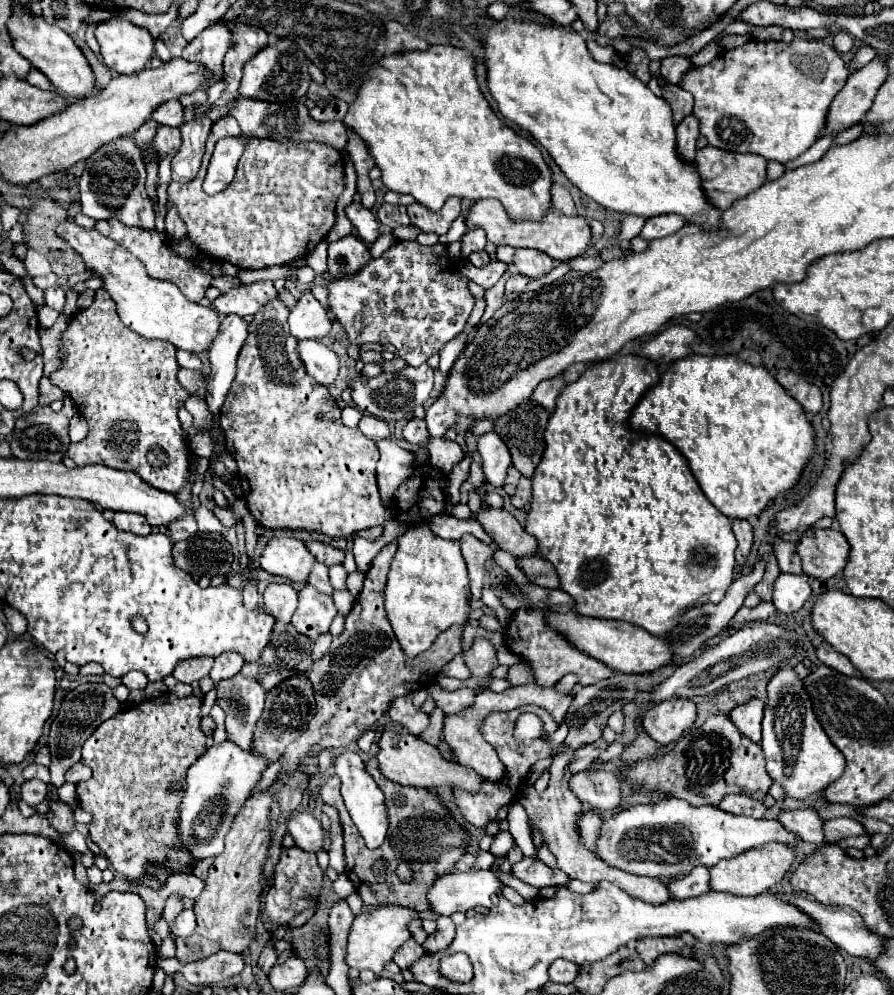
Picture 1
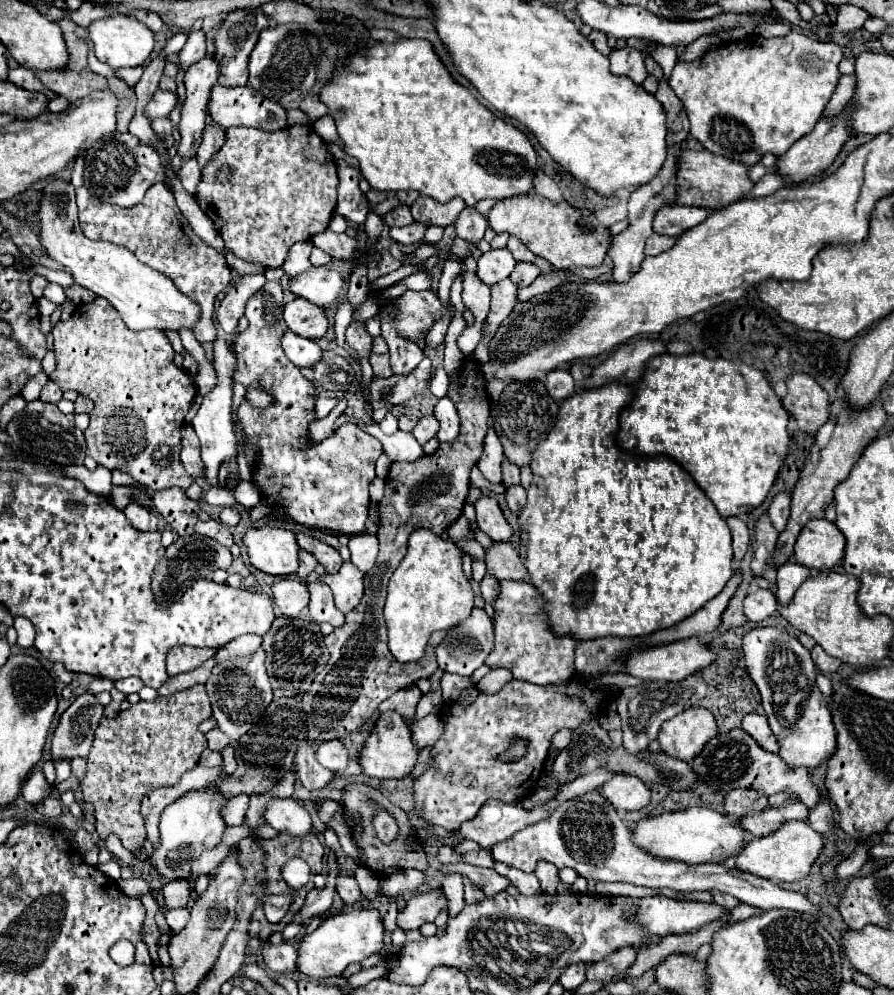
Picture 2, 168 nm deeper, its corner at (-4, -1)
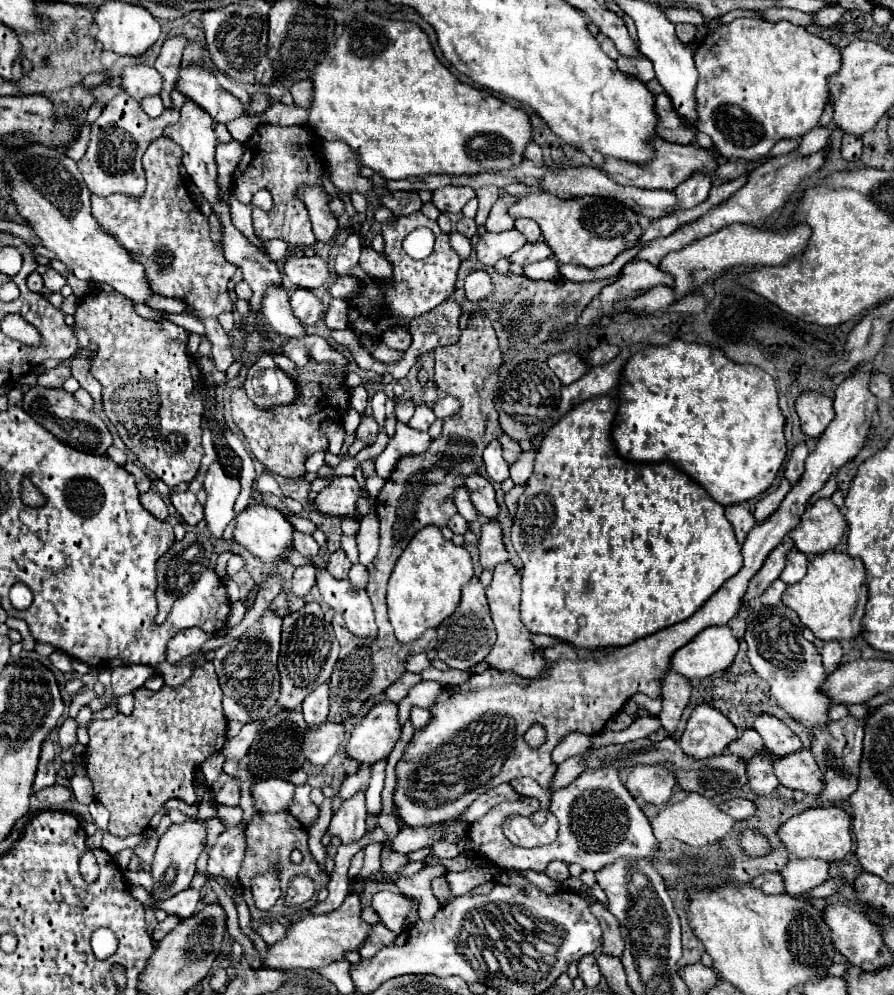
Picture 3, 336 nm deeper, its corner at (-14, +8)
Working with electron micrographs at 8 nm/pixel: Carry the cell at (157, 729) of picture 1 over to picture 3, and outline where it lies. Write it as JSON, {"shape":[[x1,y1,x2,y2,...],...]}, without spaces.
{"shape":[[212,662,196,668,192,676,176,688,162,686,162,690,158,692,152,692,144,686,136,688,134,710,128,716,116,714,112,720,92,720,88,724,90,742,84,754,86,772,94,784,96,800,110,812,108,830,120,838,140,834,148,828,150,818,156,814,156,810,160,810,168,800,178,798,186,804,196,804,194,776,208,756,222,750,226,742,226,728,228,720,222,712,222,692]]}

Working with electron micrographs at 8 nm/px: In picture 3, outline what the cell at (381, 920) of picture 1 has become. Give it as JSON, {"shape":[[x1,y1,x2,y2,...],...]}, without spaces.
{"shape":[[350,892,338,910,322,916,306,914,306,918,288,924,284,940,268,946,268,952,260,960,262,966,266,968,282,968,282,970,324,968,336,960,342,960,346,950,358,950,366,934,368,934,368,924,360,918,358,894]]}

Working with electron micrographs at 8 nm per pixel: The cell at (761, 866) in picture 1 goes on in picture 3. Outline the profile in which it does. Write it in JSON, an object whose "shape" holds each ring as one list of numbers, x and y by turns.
{"shape":[[836,804,818,806,818,808,810,808,794,818,790,818,778,830,778,836,784,842,784,846,788,848,788,852,794,854,796,858,822,858,822,860,834,862,834,860,842,860,852,848,850,822,852,822,852,816,842,806,836,806]]}

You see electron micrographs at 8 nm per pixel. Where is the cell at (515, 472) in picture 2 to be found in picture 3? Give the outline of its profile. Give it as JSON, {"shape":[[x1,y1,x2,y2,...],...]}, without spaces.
{"shape":[[500,434,498,436,498,442,502,444,502,456,504,456,504,460,508,462,508,464,512,464,512,462,516,462,516,458,520,456,520,446,518,446,518,442,516,440,512,440,510,436,506,436,506,434]]}

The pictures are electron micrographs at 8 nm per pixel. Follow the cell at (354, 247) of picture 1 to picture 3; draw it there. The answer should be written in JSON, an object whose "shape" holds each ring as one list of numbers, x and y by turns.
{"shape":[[308,186,308,188,300,188,300,200,304,200,304,206,308,208,310,220,314,224,316,240,330,242,338,228,338,220,332,216,328,208,330,194,322,186]]}

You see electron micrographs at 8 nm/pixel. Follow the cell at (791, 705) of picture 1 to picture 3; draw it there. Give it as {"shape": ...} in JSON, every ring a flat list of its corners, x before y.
{"shape":[[778,604,776,608,752,606,744,640,754,672,770,684,770,692,778,700,778,706,792,714,800,726,812,730,814,726,824,728,828,724,830,700,820,692,820,684,828,672,822,666,822,656,816,646,802,638,802,630,804,626,796,612,784,604]]}

